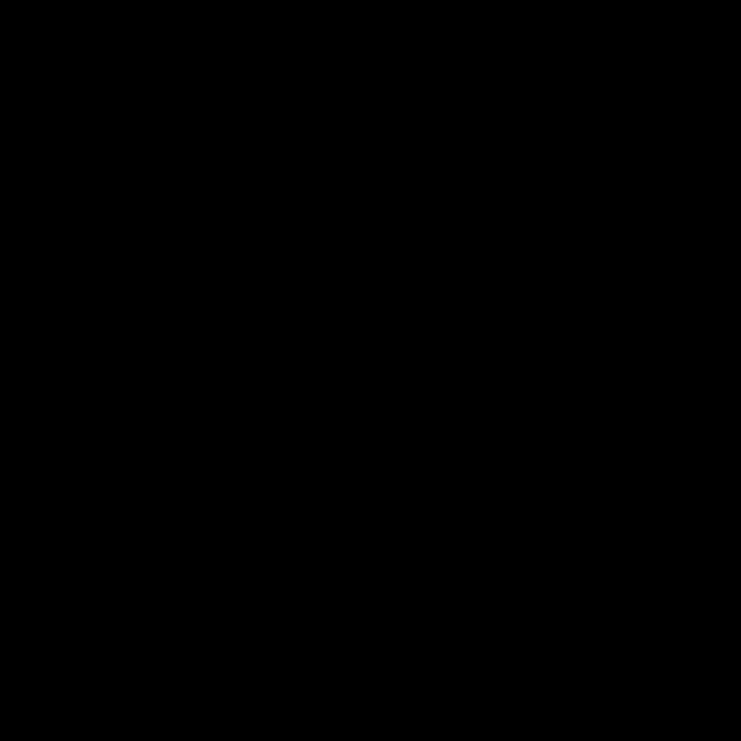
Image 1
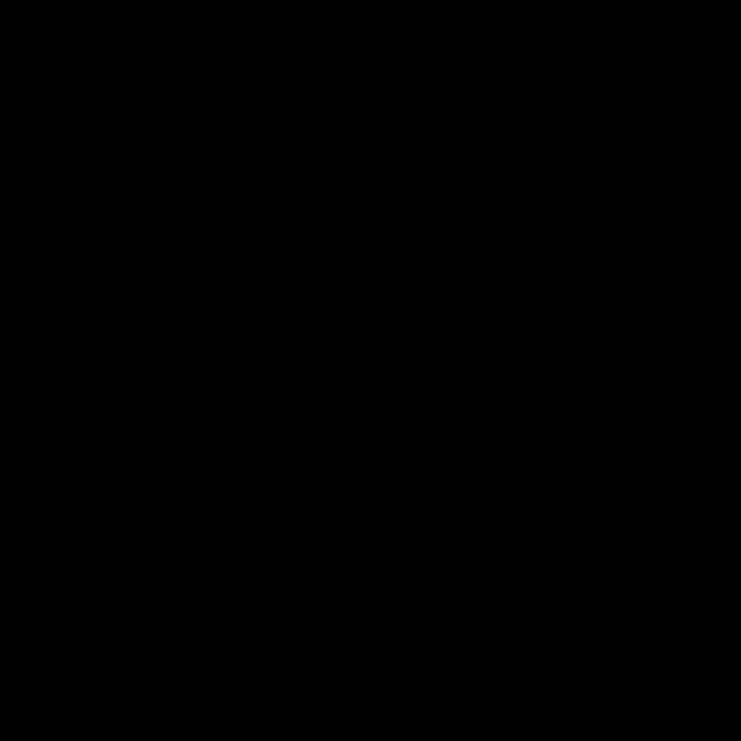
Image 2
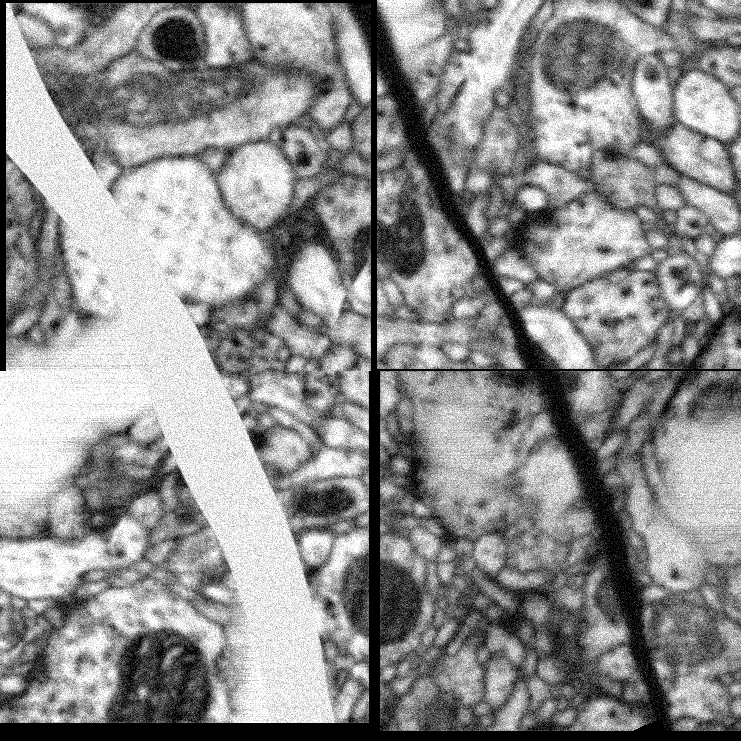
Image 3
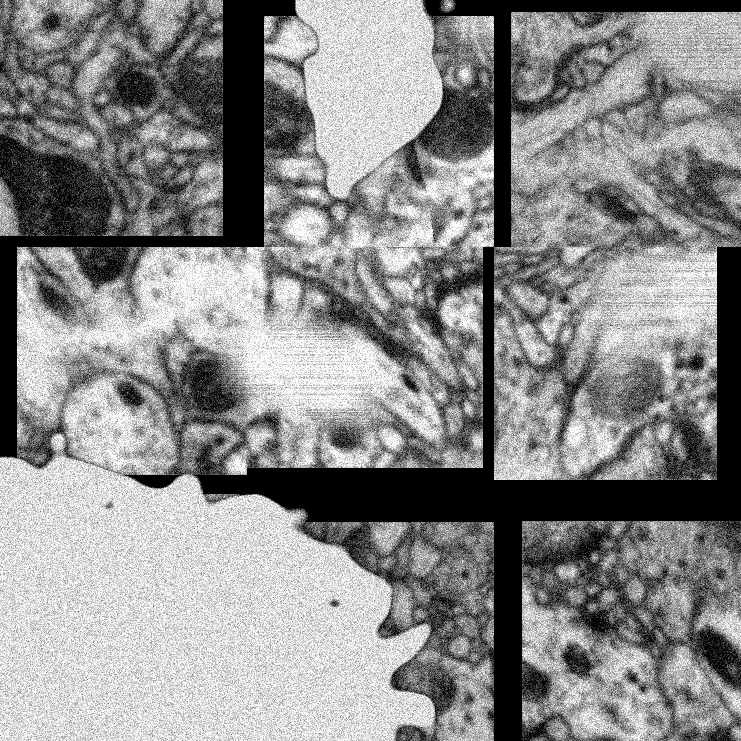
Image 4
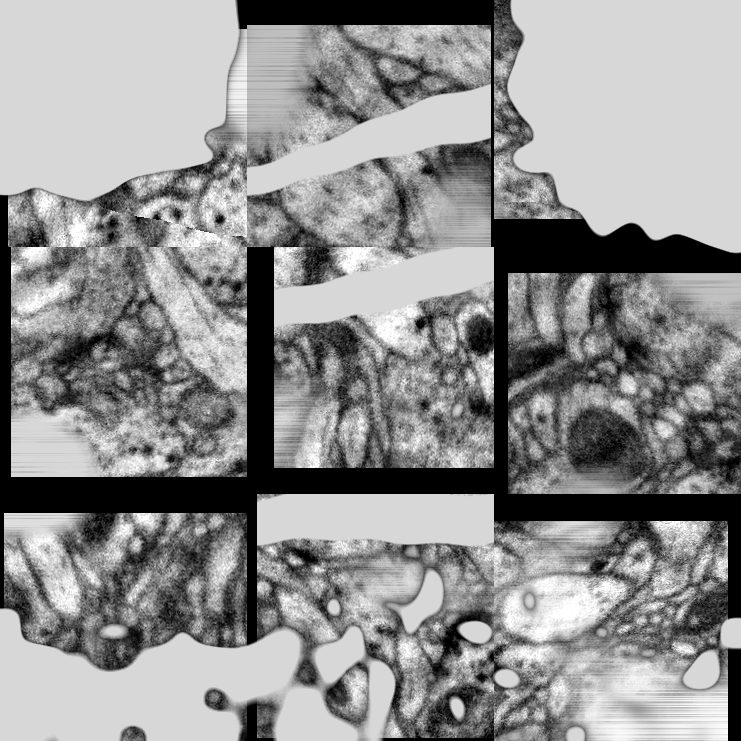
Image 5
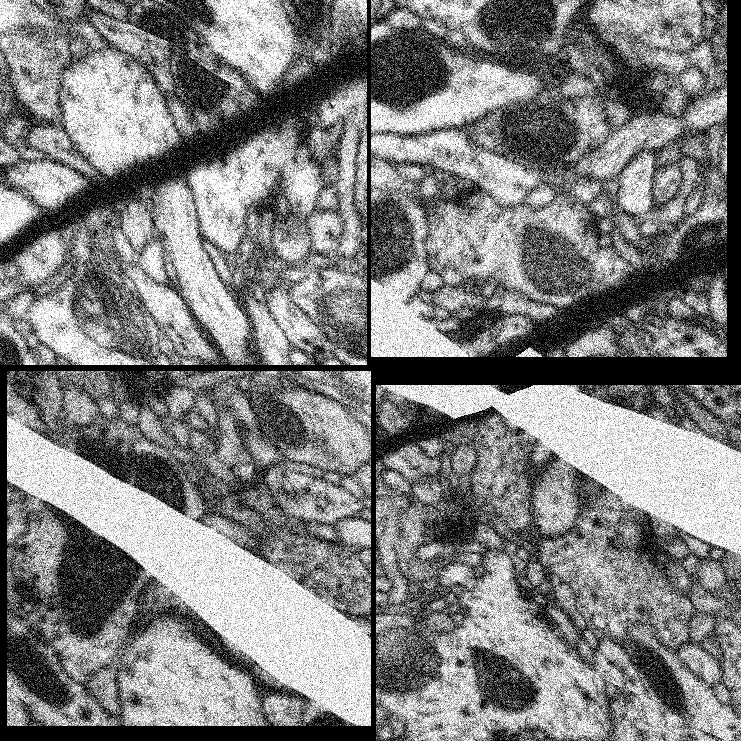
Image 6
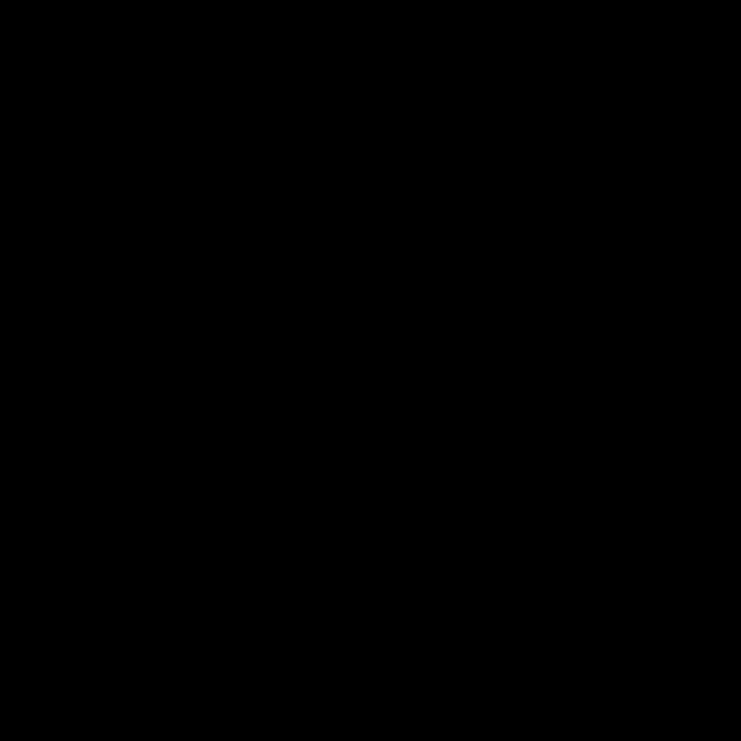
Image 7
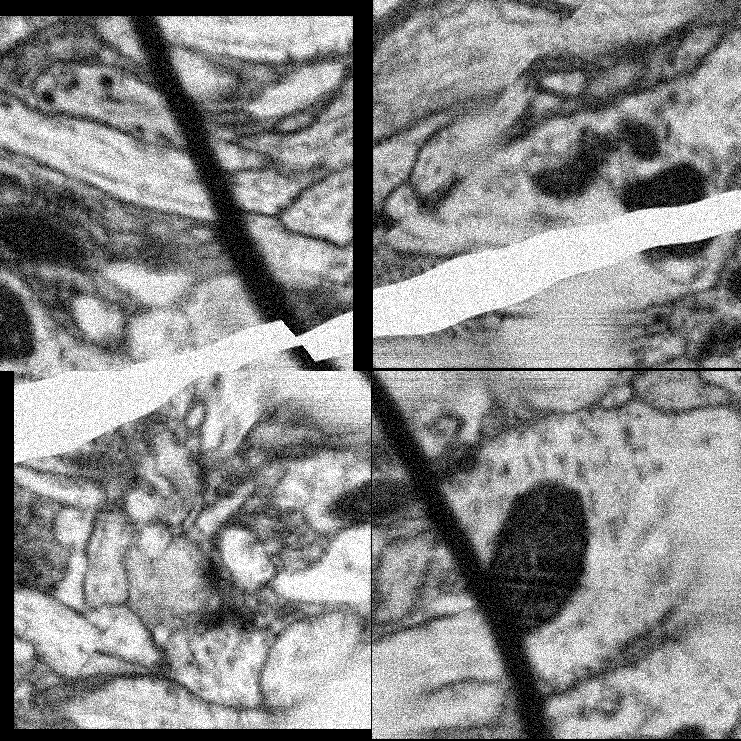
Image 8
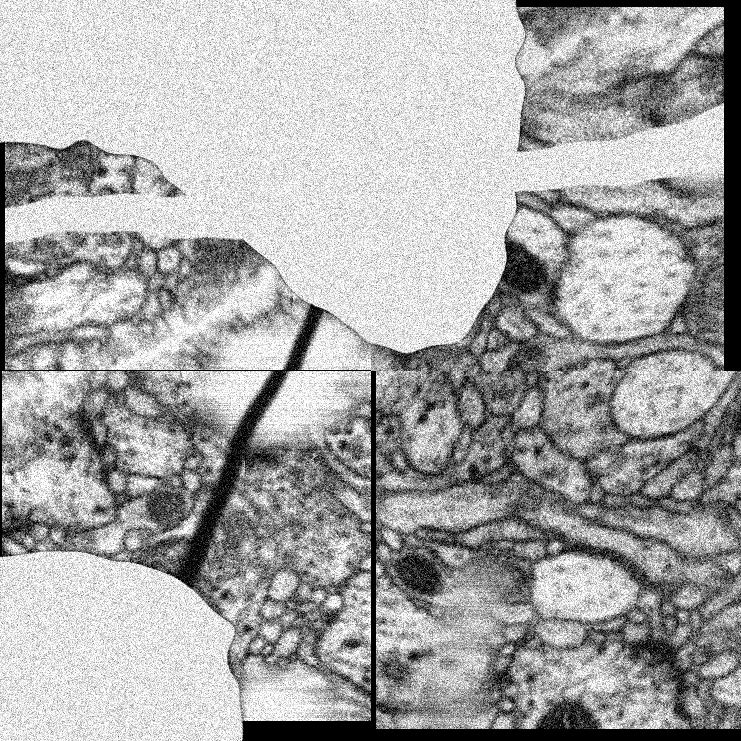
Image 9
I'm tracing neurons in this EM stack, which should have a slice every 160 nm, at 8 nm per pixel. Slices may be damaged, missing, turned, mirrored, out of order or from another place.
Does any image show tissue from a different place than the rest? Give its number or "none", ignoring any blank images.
8

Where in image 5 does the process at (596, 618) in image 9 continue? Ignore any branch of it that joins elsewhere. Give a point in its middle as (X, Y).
(561, 606)

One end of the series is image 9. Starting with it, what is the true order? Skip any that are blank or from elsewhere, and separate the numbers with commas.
9, 3, 5, 4, 6

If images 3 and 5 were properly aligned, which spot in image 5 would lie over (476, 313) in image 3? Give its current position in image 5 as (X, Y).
(473, 307)

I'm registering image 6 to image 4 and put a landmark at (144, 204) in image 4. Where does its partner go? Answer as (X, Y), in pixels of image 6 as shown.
(224, 510)

